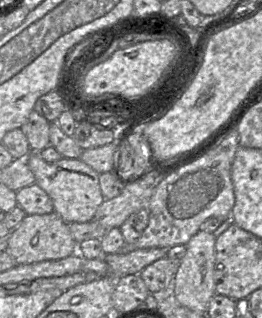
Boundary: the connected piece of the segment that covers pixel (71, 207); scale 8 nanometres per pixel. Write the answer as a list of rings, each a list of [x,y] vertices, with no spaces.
[[[31,151],[24,159],[35,176],[35,183],[51,198],[54,212],[66,223],[85,223],[93,220],[104,198],[99,185],[99,174],[80,158],[65,158],[46,162],[39,152]]]

